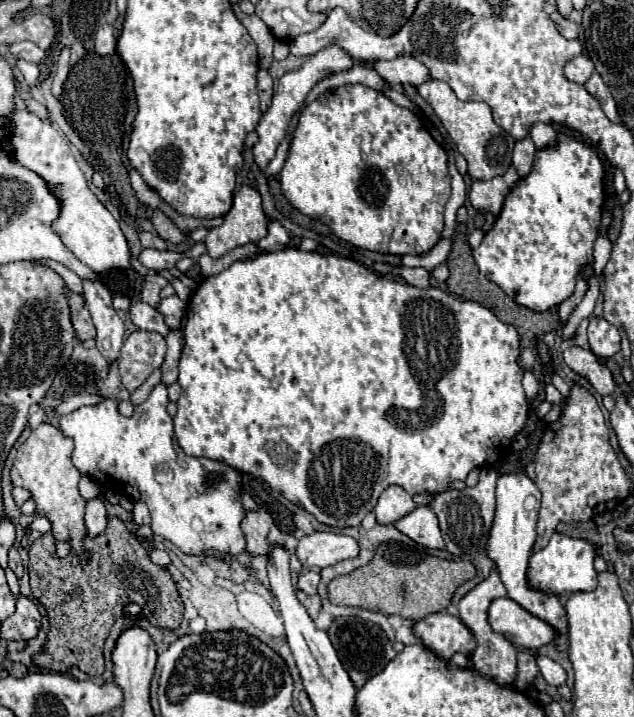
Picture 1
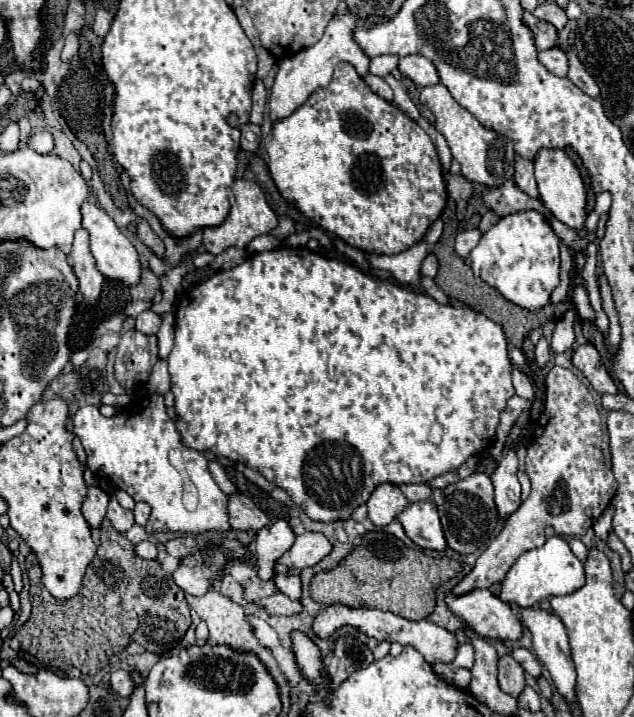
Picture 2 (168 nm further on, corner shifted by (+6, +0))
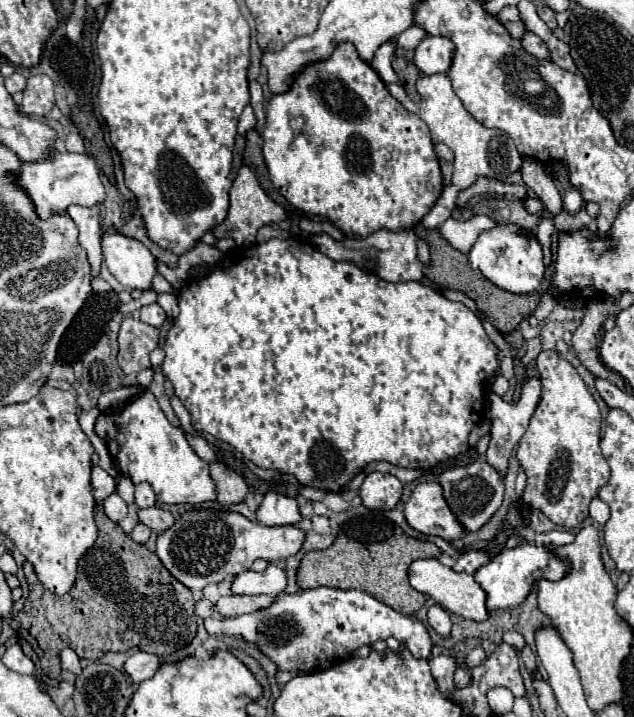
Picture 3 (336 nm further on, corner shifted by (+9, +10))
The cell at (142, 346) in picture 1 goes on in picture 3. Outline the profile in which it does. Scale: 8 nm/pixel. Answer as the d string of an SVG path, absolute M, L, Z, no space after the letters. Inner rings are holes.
M127 315L119 329L117 363L125 375L149 369L149 353L159 343L159 329L139 321L137 315Z

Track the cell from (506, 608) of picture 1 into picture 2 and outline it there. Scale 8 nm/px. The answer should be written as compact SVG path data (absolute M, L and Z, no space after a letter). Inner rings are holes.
M474 589L466 595L448 593L446 607L476 635L484 639L510 639L516 641L522 635L520 619L512 613L510 605L500 601L488 589Z

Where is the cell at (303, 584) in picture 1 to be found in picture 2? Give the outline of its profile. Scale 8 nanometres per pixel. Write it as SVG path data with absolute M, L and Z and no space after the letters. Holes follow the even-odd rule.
M274 575L272 579L278 587L280 593L284 593L286 597L290 599L300 599L300 593L302 593L302 587L300 587L300 577L298 575Z

